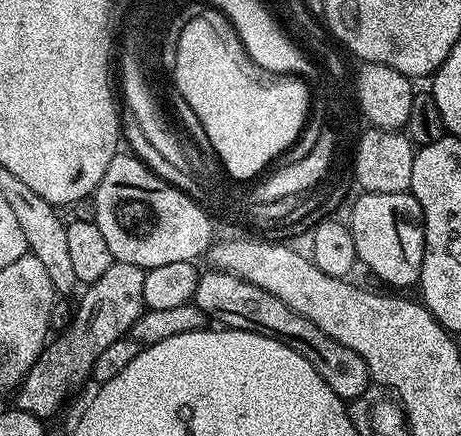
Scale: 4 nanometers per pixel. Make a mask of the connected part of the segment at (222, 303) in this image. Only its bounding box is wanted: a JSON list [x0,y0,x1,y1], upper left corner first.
[192,268,371,403]

